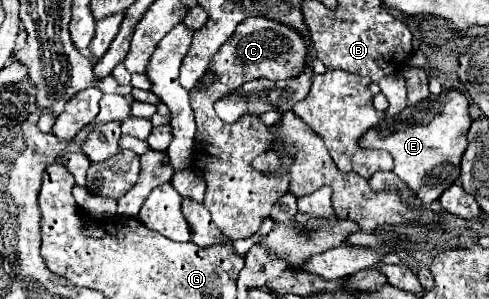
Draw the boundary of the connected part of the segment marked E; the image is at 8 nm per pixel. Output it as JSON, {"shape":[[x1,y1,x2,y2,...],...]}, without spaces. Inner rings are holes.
{"shape":[[451,88,437,96,429,96,415,106,407,106,393,118,381,118,381,124,371,128,359,144,387,150,395,158,393,172,415,190,423,204,431,204,459,178,459,162,469,144,467,132,471,122,467,96,461,90]]}

